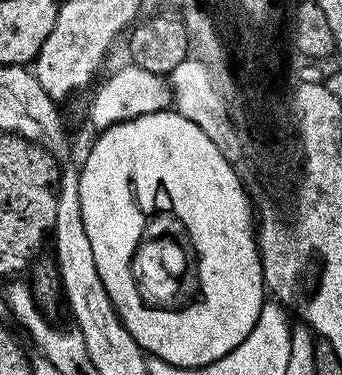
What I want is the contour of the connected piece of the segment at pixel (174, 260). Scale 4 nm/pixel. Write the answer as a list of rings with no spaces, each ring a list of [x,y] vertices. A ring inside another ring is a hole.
[[[165,200],[153,203],[151,212],[143,219],[139,236],[135,236],[135,248],[127,256],[127,276],[131,276],[131,288],[139,296],[139,304],[147,312],[167,312],[167,316],[179,316],[179,312],[191,312],[203,304],[203,256],[199,256],[199,244],[187,228],[187,220],[169,206]],[[145,230],[171,230],[171,232],[145,232]]]

